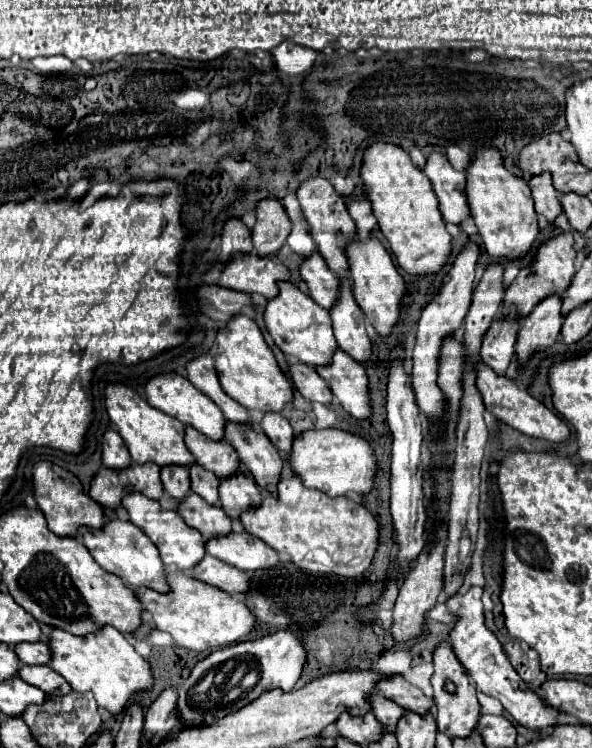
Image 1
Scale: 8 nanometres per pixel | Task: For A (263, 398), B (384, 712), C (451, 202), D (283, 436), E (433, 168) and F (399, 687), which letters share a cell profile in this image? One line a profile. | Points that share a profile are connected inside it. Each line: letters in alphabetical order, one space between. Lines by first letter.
A
B
C E
D
F

